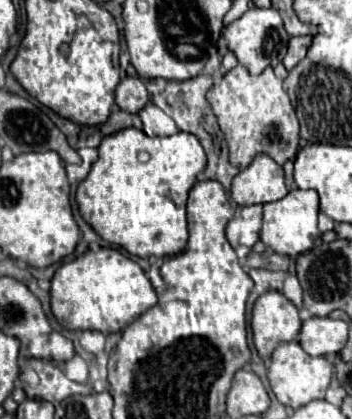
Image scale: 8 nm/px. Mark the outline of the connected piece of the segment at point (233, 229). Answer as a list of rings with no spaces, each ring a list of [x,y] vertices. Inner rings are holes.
[[[253,204],[253,206],[237,206],[235,216],[231,218],[231,222],[227,224],[227,240],[233,248],[245,244],[245,246],[253,246],[259,240],[259,232],[261,232],[261,204]]]

